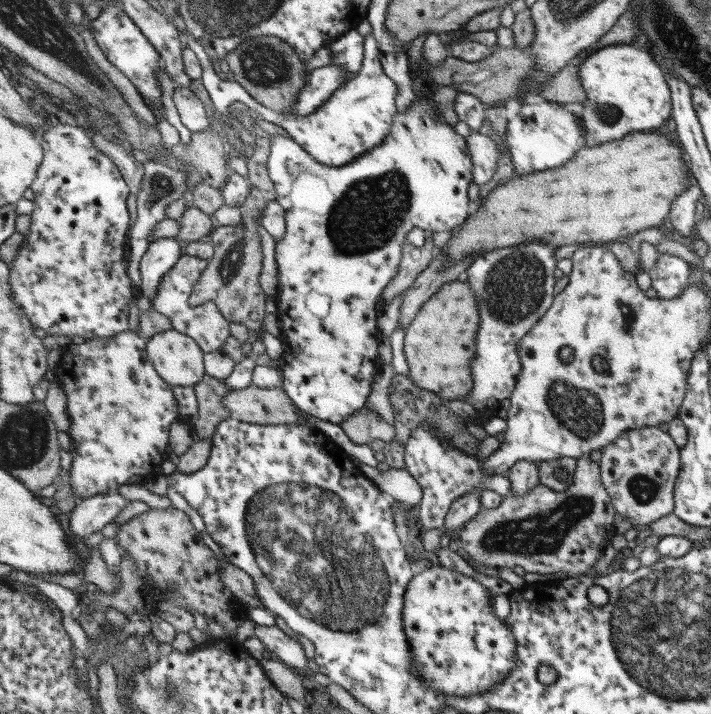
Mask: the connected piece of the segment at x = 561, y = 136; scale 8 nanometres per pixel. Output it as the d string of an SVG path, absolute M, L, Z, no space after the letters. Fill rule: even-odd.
M547 100L521 106L520 111L508 121L506 140L517 175L563 166L577 156L578 149L584 144L583 127L574 109Z

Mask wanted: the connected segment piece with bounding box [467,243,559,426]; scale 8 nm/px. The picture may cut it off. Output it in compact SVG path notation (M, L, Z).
M526 243L525 245L511 246L495 250L493 254L482 254L473 260L475 264L467 270L467 282L472 286L479 303L481 313L481 327L478 333L477 356L473 358L473 392L469 394L470 403L477 410L475 422L484 426L484 422L497 413L499 403L505 398L511 398L518 377L522 371L522 362L519 351L520 341L544 318L545 313L556 300L554 292L558 280L555 280L555 271L558 271L558 262L555 258L555 249L546 243Z

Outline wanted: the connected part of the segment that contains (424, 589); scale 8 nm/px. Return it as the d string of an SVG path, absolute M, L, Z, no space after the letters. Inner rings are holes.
M444 564L425 567L409 584L405 593L405 634L413 648L418 676L426 680L426 684L439 695L471 698L493 693L514 674L513 670L519 662L517 637L511 627L497 617L491 605L492 597L491 591L481 581Z

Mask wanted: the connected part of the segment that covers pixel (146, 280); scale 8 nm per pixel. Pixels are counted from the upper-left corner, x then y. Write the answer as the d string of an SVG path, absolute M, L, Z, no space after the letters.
M176 238L153 239L140 265L141 293L149 300L156 300L161 281L184 255L184 243Z

